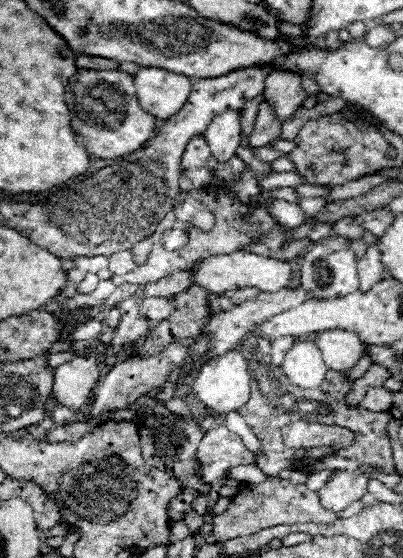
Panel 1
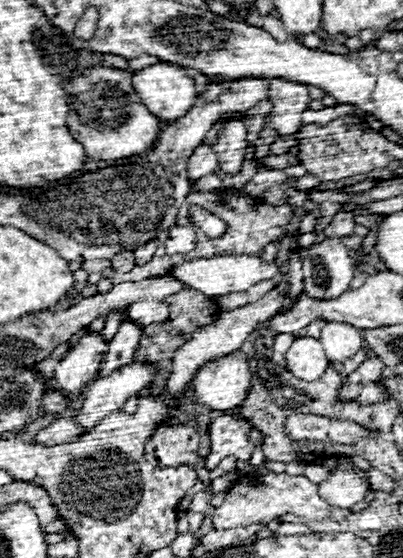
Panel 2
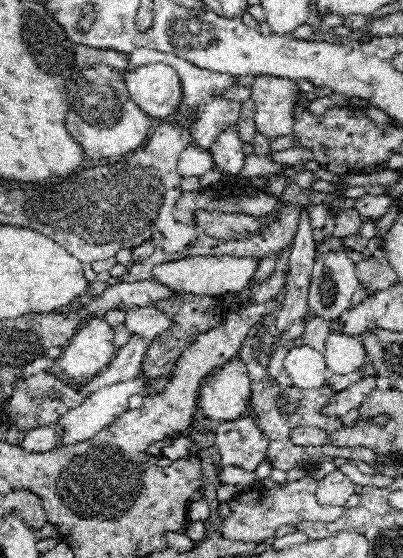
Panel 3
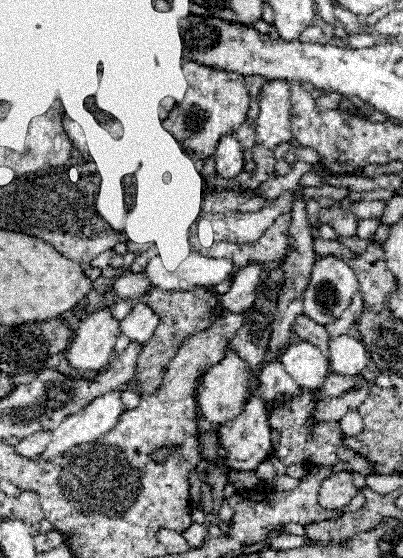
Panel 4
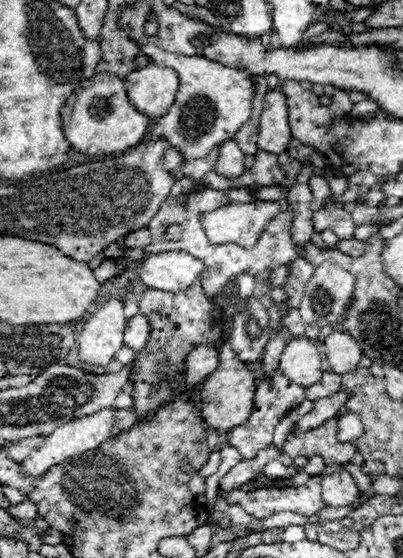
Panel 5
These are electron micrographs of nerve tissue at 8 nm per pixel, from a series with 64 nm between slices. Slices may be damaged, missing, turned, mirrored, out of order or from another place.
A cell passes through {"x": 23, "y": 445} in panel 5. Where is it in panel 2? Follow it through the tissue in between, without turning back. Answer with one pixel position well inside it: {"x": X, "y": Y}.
{"x": 63, "y": 432}

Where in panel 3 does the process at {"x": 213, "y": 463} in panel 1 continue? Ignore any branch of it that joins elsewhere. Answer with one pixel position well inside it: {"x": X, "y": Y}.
{"x": 243, "y": 444}

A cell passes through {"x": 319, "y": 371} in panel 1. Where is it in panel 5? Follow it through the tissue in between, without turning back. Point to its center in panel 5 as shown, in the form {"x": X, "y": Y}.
{"x": 300, "y": 362}

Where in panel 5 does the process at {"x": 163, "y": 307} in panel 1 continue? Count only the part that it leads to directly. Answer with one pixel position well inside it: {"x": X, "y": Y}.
{"x": 136, "y": 337}

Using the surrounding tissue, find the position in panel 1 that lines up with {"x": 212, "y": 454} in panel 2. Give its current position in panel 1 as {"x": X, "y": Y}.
{"x": 214, "y": 460}

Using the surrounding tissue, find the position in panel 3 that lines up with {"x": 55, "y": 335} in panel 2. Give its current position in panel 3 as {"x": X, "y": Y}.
{"x": 56, "y": 331}

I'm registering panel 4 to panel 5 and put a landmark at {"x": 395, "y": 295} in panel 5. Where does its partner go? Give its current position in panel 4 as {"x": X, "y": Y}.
{"x": 400, "y": 297}

